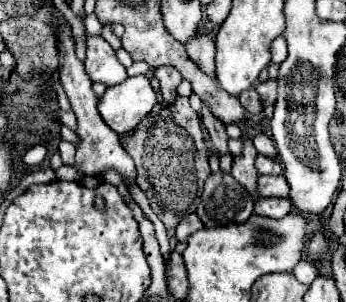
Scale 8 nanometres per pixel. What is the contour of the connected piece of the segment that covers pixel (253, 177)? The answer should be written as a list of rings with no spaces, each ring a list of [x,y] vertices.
[[[241,137],[243,139],[243,151],[241,155],[235,155],[233,159],[233,169],[231,169],[231,175],[257,199],[257,177],[259,173],[255,171],[255,147],[253,147],[253,141],[249,137]]]

